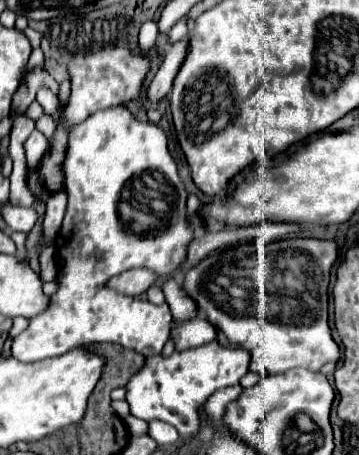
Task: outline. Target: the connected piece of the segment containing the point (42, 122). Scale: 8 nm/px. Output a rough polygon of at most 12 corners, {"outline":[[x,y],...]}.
{"outline":[[43,115],[36,120],[36,129],[53,142],[56,129],[53,118]]}

